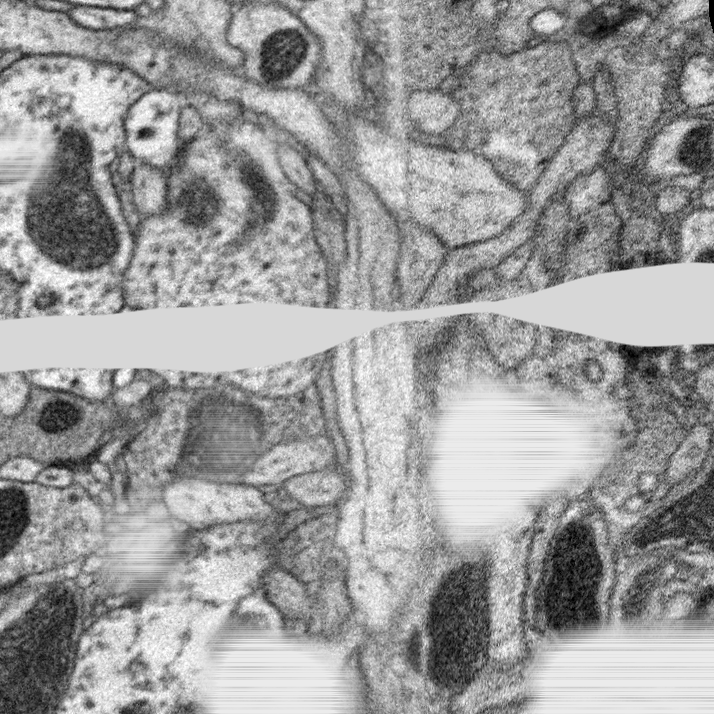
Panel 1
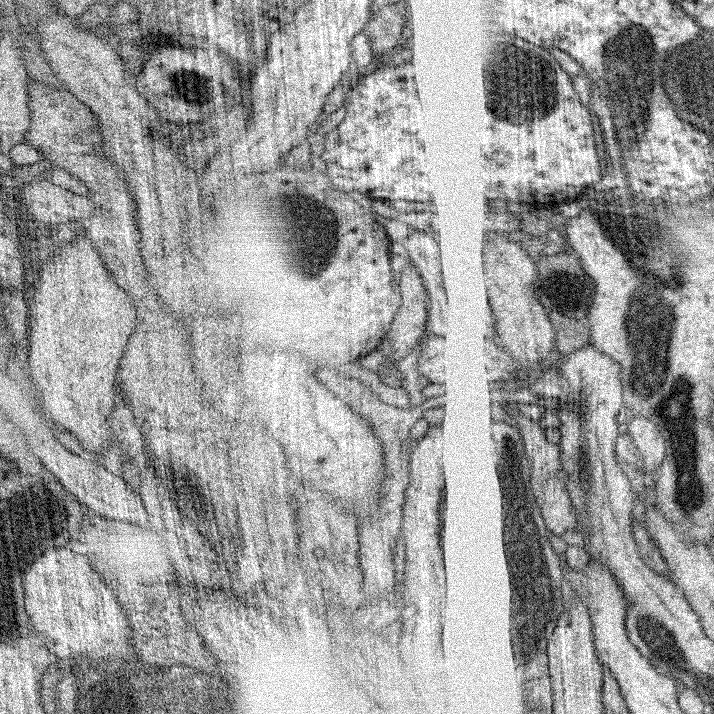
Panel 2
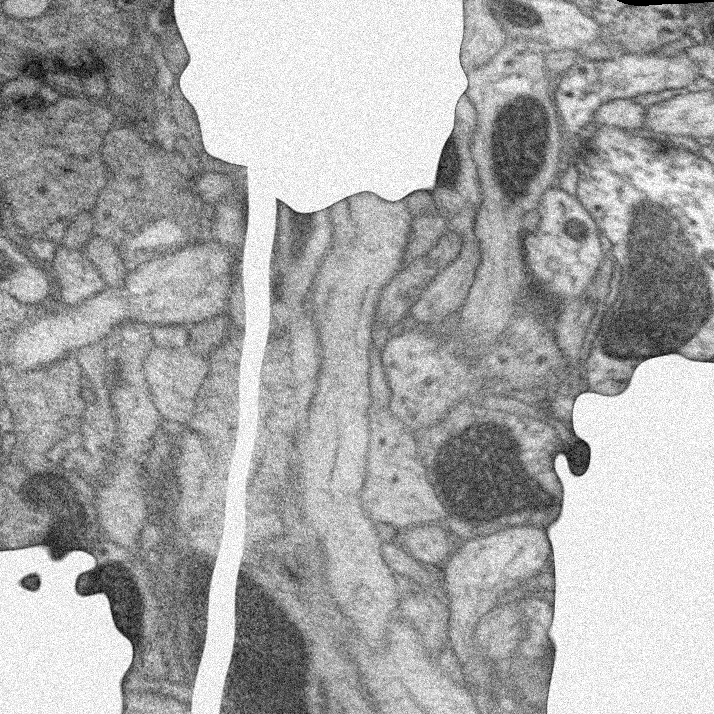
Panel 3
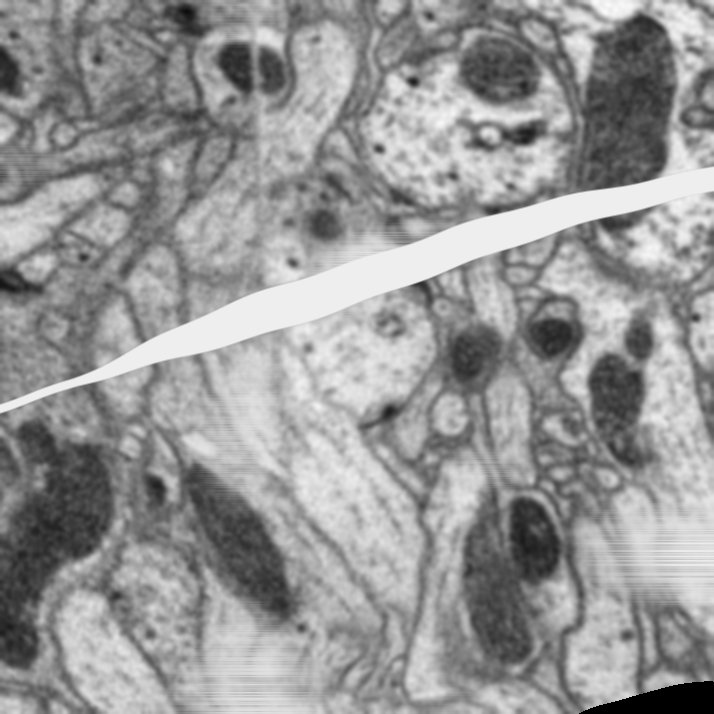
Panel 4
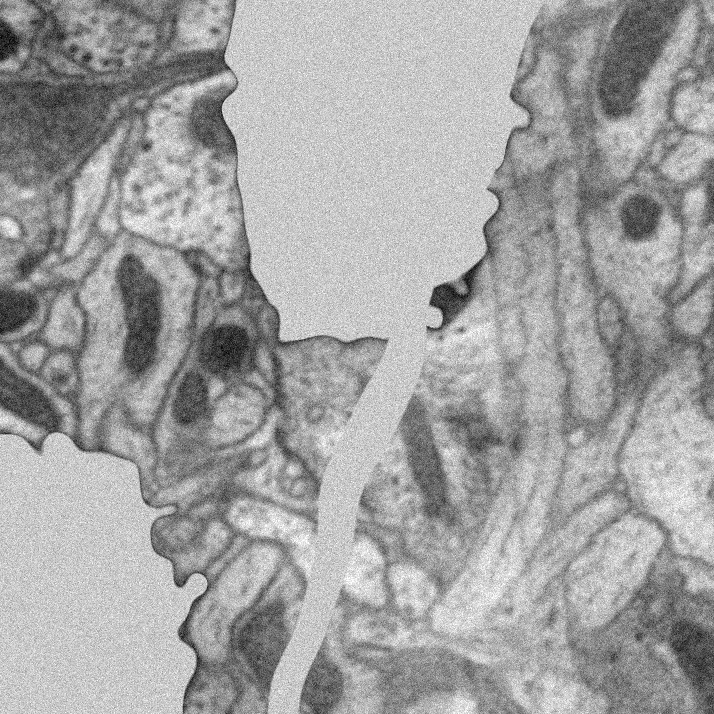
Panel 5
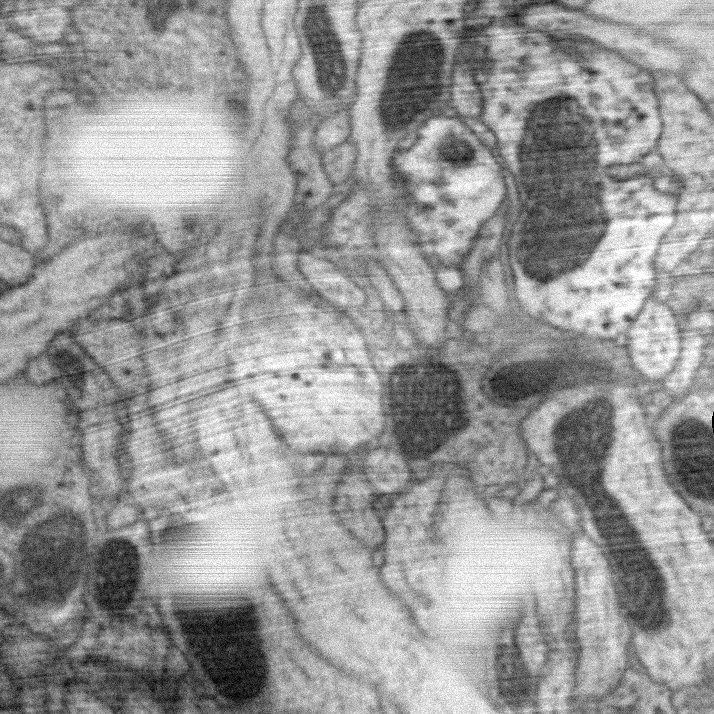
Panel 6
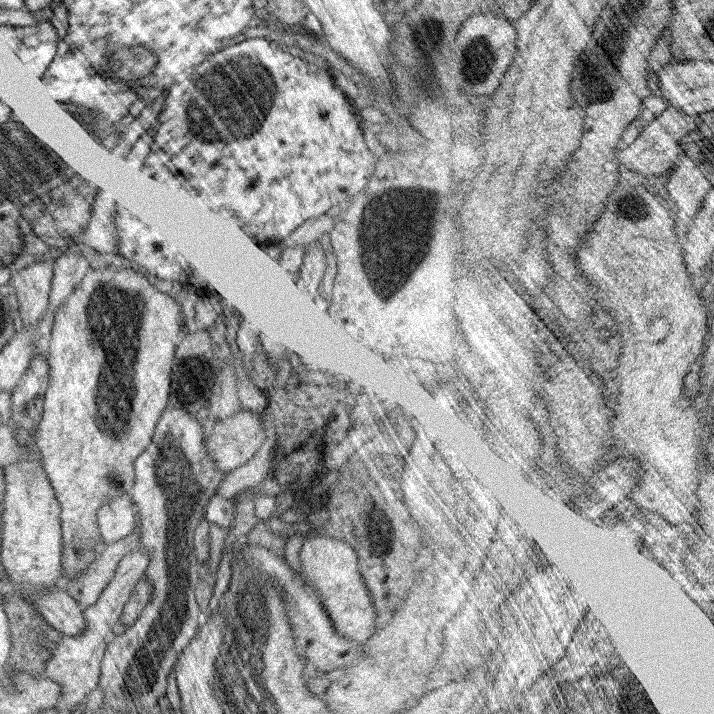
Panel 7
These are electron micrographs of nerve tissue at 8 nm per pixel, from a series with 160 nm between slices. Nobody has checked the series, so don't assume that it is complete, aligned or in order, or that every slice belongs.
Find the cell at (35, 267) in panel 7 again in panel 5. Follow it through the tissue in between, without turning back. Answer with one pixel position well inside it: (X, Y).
(66, 328)

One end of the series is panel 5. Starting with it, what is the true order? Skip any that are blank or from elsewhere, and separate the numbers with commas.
5, 7, 2, 4, 6, 3, 1

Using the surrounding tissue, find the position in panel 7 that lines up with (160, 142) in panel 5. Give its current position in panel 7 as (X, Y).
(160, 143)

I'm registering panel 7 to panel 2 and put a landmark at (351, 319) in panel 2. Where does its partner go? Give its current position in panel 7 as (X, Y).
(361, 337)

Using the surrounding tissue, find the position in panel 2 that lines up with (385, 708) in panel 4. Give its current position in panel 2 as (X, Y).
(369, 675)

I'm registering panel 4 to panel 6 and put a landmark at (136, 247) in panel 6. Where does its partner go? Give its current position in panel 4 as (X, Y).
(185, 150)

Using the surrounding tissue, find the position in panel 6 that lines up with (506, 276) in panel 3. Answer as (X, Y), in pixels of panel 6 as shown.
(394, 203)

